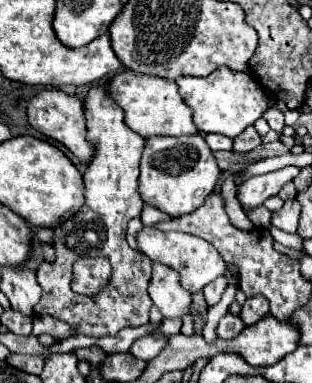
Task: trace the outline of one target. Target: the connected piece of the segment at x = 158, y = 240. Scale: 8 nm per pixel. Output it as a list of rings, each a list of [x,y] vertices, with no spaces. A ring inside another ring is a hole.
[[[144,227],[142,231],[138,231],[138,247],[140,251],[150,257],[150,261],[154,263],[164,263],[172,269],[176,269],[180,273],[180,283],[184,289],[188,289],[190,293],[198,293],[202,291],[204,285],[208,285],[210,281],[214,281],[216,277],[222,277],[226,273],[226,261],[220,257],[220,253],[202,237],[196,235],[188,235],[182,231],[170,231],[164,233],[160,229],[152,229],[152,227]]]

